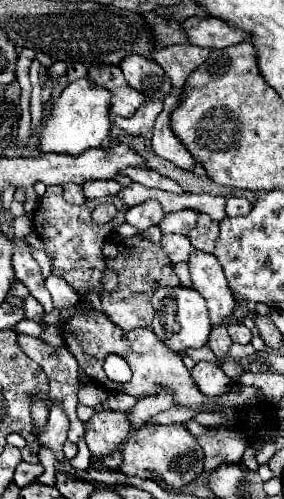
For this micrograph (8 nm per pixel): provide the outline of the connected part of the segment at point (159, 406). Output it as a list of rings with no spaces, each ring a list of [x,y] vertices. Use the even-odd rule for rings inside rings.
[[[159,392],[157,396],[147,396],[147,398],[141,398],[133,410],[129,412],[129,422],[131,424],[143,424],[147,418],[167,410],[175,406],[175,400],[173,400],[173,392]]]

